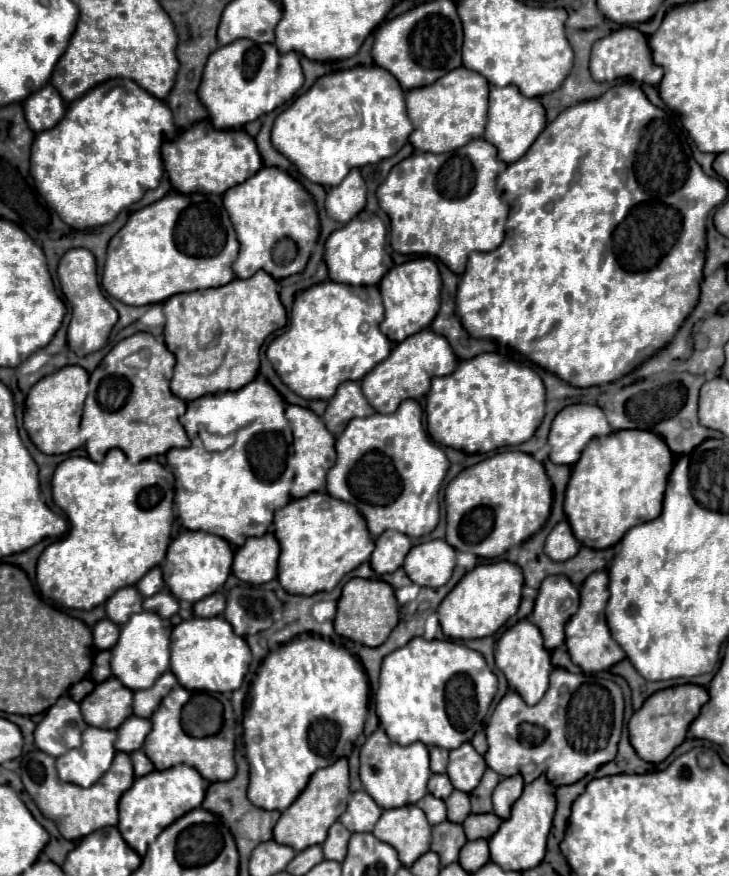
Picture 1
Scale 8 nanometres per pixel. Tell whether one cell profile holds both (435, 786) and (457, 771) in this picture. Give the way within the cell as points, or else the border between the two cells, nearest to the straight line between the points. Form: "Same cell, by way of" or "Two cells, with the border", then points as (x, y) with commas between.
Two cells, with the border (446, 773), (448, 775), (448, 778), (450, 779), (450, 782), (452, 783), (452, 786), (455, 789)

